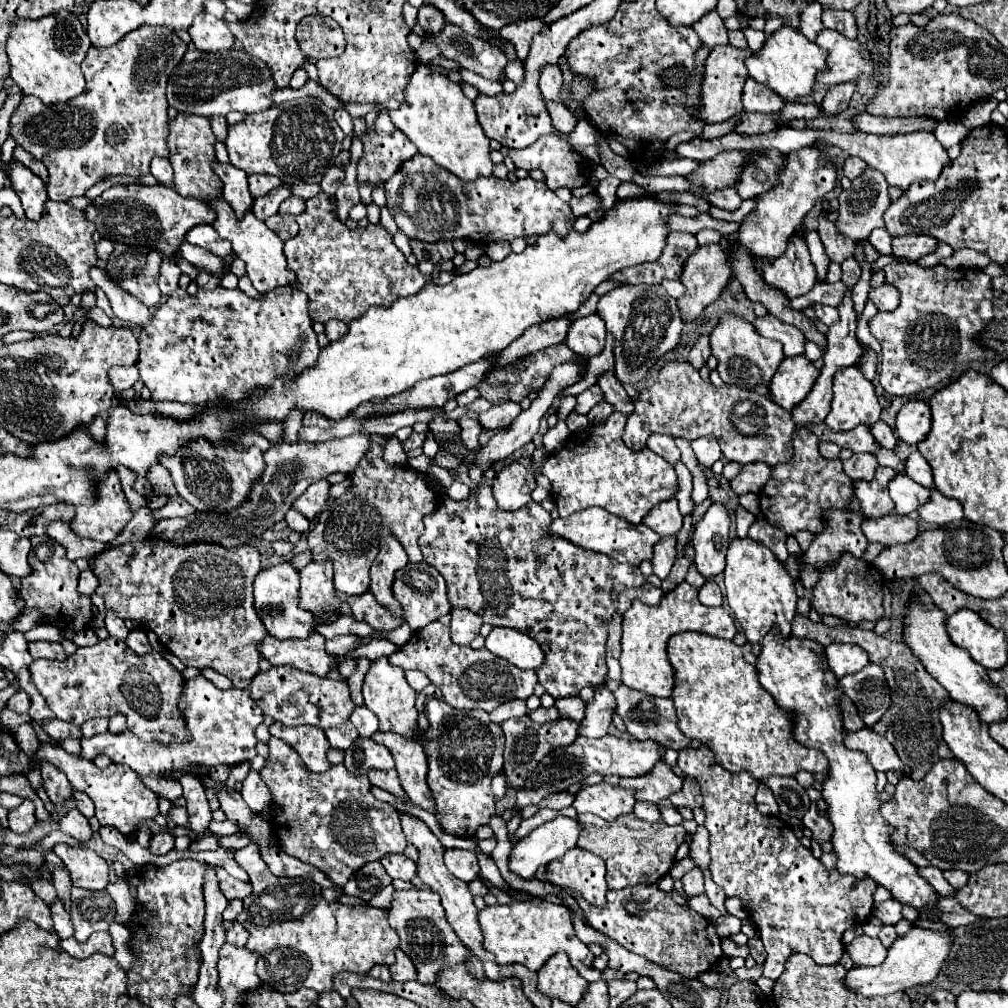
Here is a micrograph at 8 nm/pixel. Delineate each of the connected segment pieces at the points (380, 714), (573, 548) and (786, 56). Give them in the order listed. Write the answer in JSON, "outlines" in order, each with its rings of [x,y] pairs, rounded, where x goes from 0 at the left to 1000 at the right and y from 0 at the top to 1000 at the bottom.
{"outlines":[[[[383,652],[369,656],[367,668],[361,674],[359,688],[361,688],[361,699],[375,711],[379,727],[395,727],[411,737],[421,735],[421,725],[415,721],[415,705],[411,701],[413,686],[405,680],[401,664],[387,660]]],[[[474,481],[464,495],[460,497],[450,497],[446,493],[440,493],[435,503],[423,511],[421,515],[421,529],[415,537],[417,545],[419,545],[419,551],[421,551],[421,557],[429,563],[433,563],[437,566],[437,570],[442,574],[442,582],[444,582],[444,596],[448,598],[448,602],[464,602],[466,606],[474,608],[480,618],[486,618],[486,620],[494,620],[494,622],[510,622],[514,626],[520,626],[522,630],[528,630],[528,634],[532,634],[538,644],[540,644],[540,650],[542,650],[542,656],[538,662],[544,664],[544,668],[536,668],[536,664],[532,666],[534,668],[534,676],[540,680],[542,688],[548,689],[550,693],[556,693],[556,691],[565,691],[565,689],[573,689],[579,682],[591,682],[591,680],[597,680],[599,674],[601,674],[601,656],[599,656],[599,642],[601,642],[601,630],[603,630],[603,618],[607,614],[607,610],[611,608],[611,594],[613,594],[613,588],[617,588],[619,584],[627,584],[627,582],[635,582],[641,578],[641,574],[637,572],[635,564],[633,563],[621,563],[619,559],[609,559],[609,555],[601,555],[601,551],[593,551],[591,547],[581,547],[569,539],[563,539],[562,535],[554,535],[554,531],[550,531],[546,527],[546,519],[548,519],[548,513],[544,507],[540,507],[534,499],[524,499],[522,503],[518,503],[518,507],[500,507],[492,501],[490,493],[488,493],[488,487],[484,481]]],[[[774,27],[768,35],[760,37],[758,47],[740,59],[740,66],[746,78],[766,88],[778,100],[790,100],[794,96],[802,96],[810,84],[810,74],[819,70],[821,51],[804,43],[794,31],[784,31],[782,27]]]]}

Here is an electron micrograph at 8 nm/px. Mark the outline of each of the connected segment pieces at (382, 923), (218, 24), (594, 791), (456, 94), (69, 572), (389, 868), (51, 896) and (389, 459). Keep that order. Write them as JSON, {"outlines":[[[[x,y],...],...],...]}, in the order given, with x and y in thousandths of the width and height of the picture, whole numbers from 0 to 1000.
{"outlines":[[[[252,836],[234,842],[232,854],[248,868],[252,880],[248,900],[242,900],[236,914],[248,926],[244,941],[258,947],[256,969],[264,977],[278,985],[292,985],[298,979],[319,985],[331,981],[331,971],[339,963],[361,967],[373,955],[385,957],[383,945],[391,945],[395,939],[395,926],[385,918],[385,906],[381,902],[327,896],[308,872],[274,870],[260,856]]],[[[208,13],[196,15],[187,33],[198,51],[220,51],[232,47],[232,35],[226,25]]],[[[591,777],[585,781],[577,781],[571,789],[569,803],[573,807],[587,807],[601,814],[609,814],[617,809],[629,805],[629,785],[609,781],[603,777]]],[[[417,64],[403,84],[401,102],[387,110],[387,116],[419,154],[429,156],[431,162],[442,166],[446,172],[454,174],[454,178],[472,180],[476,174],[488,174],[486,138],[472,118],[470,100],[466,100],[458,92],[458,86],[448,82],[442,74]]],[[[40,531],[40,533],[32,533],[32,547],[30,547],[30,563],[32,563],[32,568],[22,574],[22,584],[18,590],[22,590],[22,594],[26,594],[26,602],[38,602],[52,620],[63,620],[62,624],[67,624],[67,626],[79,626],[85,622],[87,614],[91,612],[91,596],[87,592],[81,592],[75,582],[77,582],[77,563],[65,555],[65,547],[62,547],[62,541],[56,539],[54,535],[50,535],[48,531]]],[[[383,848],[377,854],[389,872],[409,874],[413,870],[413,856],[401,848]]],[[[38,872],[36,876],[32,876],[32,882],[34,882],[34,886],[36,886],[38,890],[42,890],[48,898],[52,898],[52,896],[56,894],[56,884],[54,884],[54,880],[52,880],[50,876]]],[[[390,433],[381,442],[380,455],[387,461],[402,461],[404,450],[399,445],[399,438]]]]}

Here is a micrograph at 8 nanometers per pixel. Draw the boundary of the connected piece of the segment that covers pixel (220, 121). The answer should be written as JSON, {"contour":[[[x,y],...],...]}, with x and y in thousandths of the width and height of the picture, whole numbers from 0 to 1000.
{"contour":[[[210,116],[208,120],[210,120],[210,130],[212,130],[214,138],[218,142],[222,142],[224,134],[226,134],[226,122],[224,122],[224,118],[222,116]]]}

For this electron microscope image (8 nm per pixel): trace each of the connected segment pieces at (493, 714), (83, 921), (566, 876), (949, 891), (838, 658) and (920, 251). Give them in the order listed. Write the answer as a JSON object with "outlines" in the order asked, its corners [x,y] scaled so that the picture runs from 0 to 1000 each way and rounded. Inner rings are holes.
{"outlines":[[[[506,695],[506,697],[498,697],[494,699],[490,705],[486,705],[486,713],[490,717],[498,717],[502,713],[508,711],[518,711],[522,709],[522,697],[520,695]]],[[[71,882],[71,916],[73,932],[85,934],[95,924],[107,924],[115,912],[115,898],[109,886]]],[[[569,840],[554,856],[542,860],[542,870],[548,878],[558,882],[567,882],[575,886],[583,896],[591,900],[601,900],[601,862],[597,850]]],[[[913,860],[911,862],[911,866],[935,888],[935,890],[944,890],[948,884],[940,878],[940,874],[935,870],[935,864],[933,862],[929,862],[929,860]]],[[[825,638],[819,642],[819,654],[829,672],[837,672],[843,668],[851,668],[857,660],[863,658],[863,652],[851,640]]],[[[899,233],[899,235],[887,235],[885,237],[885,247],[887,253],[899,255],[899,257],[913,257],[919,251],[929,247],[929,237],[923,237],[921,233]]]]}

